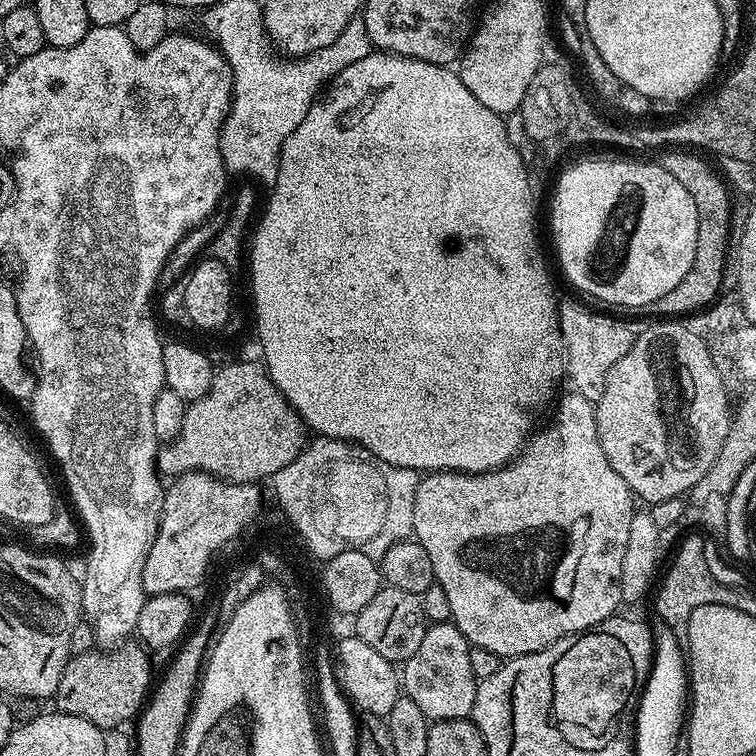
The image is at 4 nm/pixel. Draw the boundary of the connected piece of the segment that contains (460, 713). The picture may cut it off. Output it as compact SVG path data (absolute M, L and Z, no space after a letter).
M451 622L429 623L424 629L422 646L418 646L410 659L402 664L403 691L432 722L469 719L477 683L474 670L470 670L468 639L462 634L462 630L458 630L458 626Z

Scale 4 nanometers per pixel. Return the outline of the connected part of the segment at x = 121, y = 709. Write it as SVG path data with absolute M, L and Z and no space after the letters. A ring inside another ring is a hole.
M125 642L111 650L72 656L58 682L55 711L86 718L105 730L127 725L127 720L131 721L143 709L154 684L152 664L147 655L149 653L139 643Z

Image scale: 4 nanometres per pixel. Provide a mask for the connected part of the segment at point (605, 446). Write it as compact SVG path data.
M656 322L653 328L646 329L641 336L639 333L633 339L630 350L626 350L626 354L622 354L622 358L618 358L618 362L610 370L610 374L606 378L606 386L602 390L599 400L595 401L598 442L602 446L602 454L606 454L606 462L610 462L610 466L614 466L614 470L621 476L622 482L626 482L626 486L632 491L633 497L640 499L641 496L646 502L645 505L648 506L674 500L691 493L693 486L714 466L715 460L719 458L733 417L734 404L728 401L724 380L720 377L715 362L712 361L712 352L708 349L707 342L698 333L691 332L690 329L683 328L680 324L683 323Z

